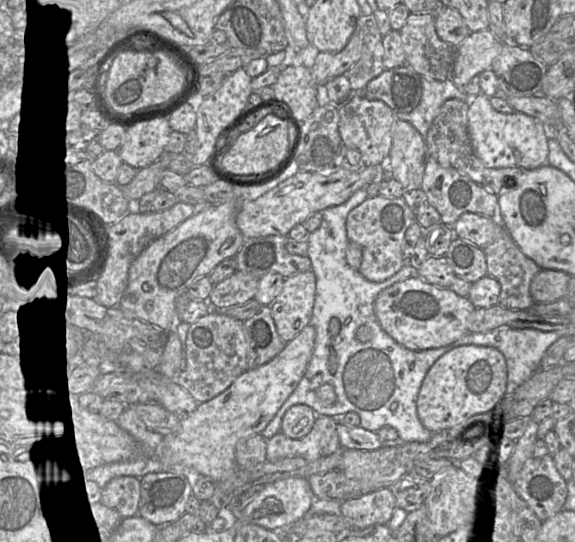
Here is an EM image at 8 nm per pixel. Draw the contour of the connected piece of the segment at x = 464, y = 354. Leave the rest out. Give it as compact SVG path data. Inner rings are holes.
M461 345L439 357L427 371L416 400L417 414L431 433L450 429L479 413L492 412L505 397L507 365L496 348Z

